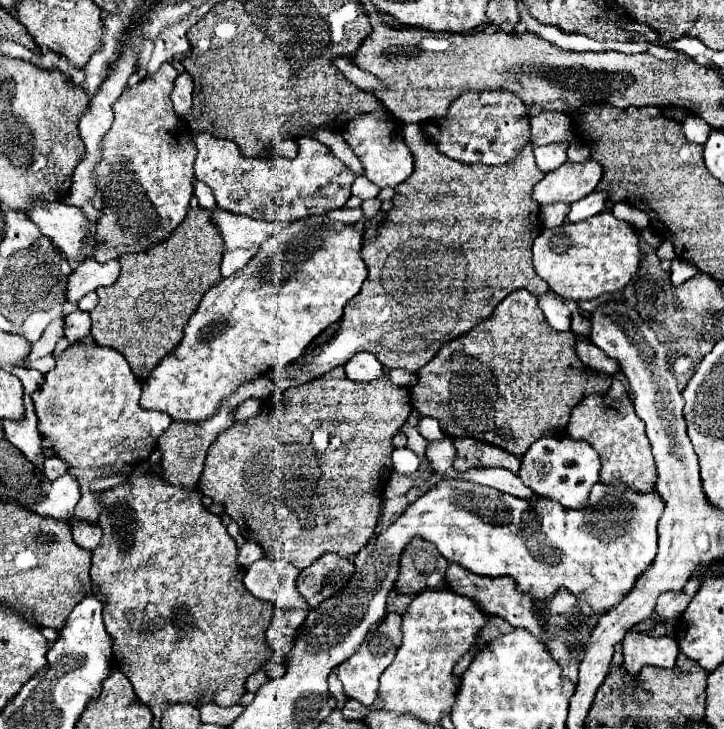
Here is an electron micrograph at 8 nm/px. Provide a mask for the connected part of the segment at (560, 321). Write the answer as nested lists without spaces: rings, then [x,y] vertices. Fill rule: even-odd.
[[[552,291],[538,297],[538,305],[540,305],[542,313],[546,315],[546,321],[553,329],[565,332],[571,330],[571,313]]]

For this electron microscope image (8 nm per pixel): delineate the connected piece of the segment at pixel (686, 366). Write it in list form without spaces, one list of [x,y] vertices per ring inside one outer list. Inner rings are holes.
[[[672,353],[672,355],[674,355],[674,373],[684,375],[684,373],[688,373],[688,371],[694,367],[694,361],[692,361],[690,357],[686,357],[686,355],[676,355],[676,353]]]

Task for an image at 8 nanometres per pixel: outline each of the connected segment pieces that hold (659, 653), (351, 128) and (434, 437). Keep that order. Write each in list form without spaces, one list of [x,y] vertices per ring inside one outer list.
[[[626,633],[624,641],[624,669],[630,677],[638,677],[644,665],[676,667],[678,643],[674,637],[654,637],[648,633]]]
[[[372,113],[360,115],[352,119],[346,129],[344,129],[344,139],[352,147],[352,151],[358,155],[364,167],[364,175],[376,183],[380,189],[382,187],[396,187],[402,181],[406,181],[412,175],[414,161],[410,149],[406,149],[406,143],[402,141],[402,123],[396,121],[394,115],[378,117]]]
[[[422,417],[418,429],[420,429],[422,437],[426,437],[426,441],[438,441],[438,439],[444,439],[444,431],[440,429],[438,421],[434,421],[432,417]]]

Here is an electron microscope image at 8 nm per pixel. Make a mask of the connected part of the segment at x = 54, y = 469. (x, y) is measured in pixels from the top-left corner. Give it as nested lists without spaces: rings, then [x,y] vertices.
[[[46,457],[44,459],[44,475],[54,481],[62,475],[66,475],[66,465],[62,465],[62,461],[58,457]]]

